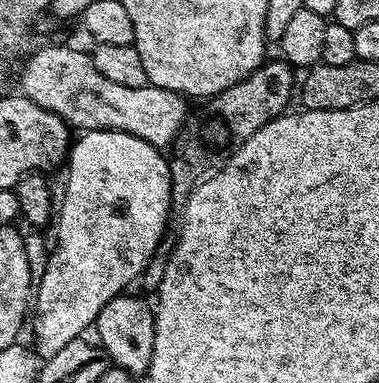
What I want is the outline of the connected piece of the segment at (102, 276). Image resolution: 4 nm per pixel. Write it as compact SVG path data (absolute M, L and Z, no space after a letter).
M89 129L82 134L83 137L74 142L69 150L69 156L65 162L67 169L67 186L63 189L63 202L57 205L57 224L55 229L55 250L51 253L51 258L47 261L47 266L43 269L43 274L38 274L37 288L33 293L33 321L35 317L35 342L33 348L40 358L46 359L57 355L57 351L63 350L69 343L80 340L83 333L92 328L101 315L101 307L109 299L120 296L124 292L126 285L134 286L139 277L143 274L143 268L148 265L156 256L159 249L159 240L163 237L163 232L167 229L167 212L172 212L171 203L171 167L168 158L162 157L160 150L154 145L145 143L145 139L137 139L137 135L129 135L121 131L112 129Z

